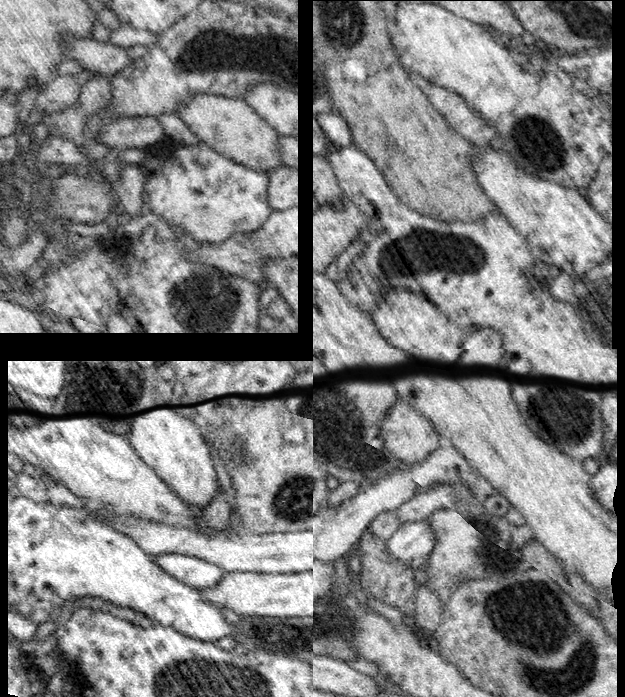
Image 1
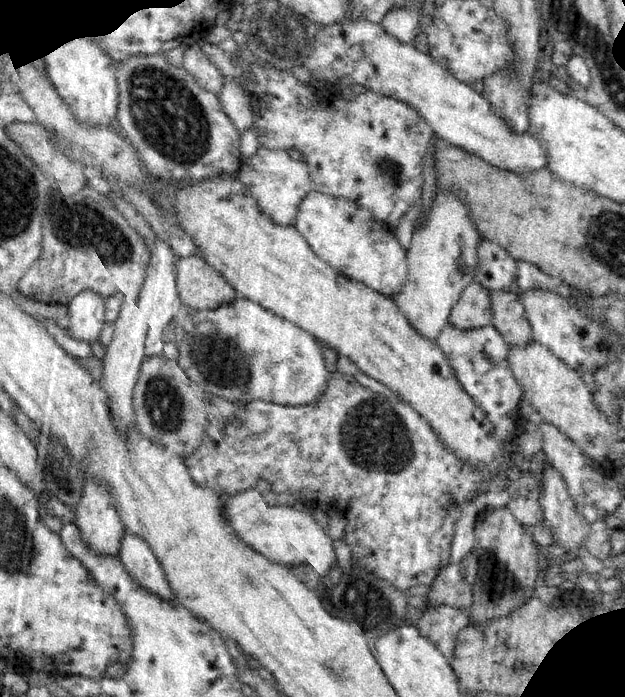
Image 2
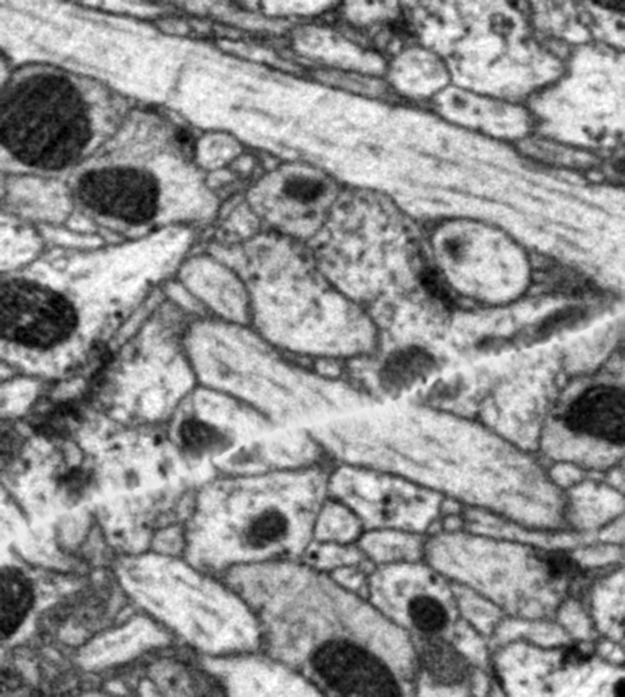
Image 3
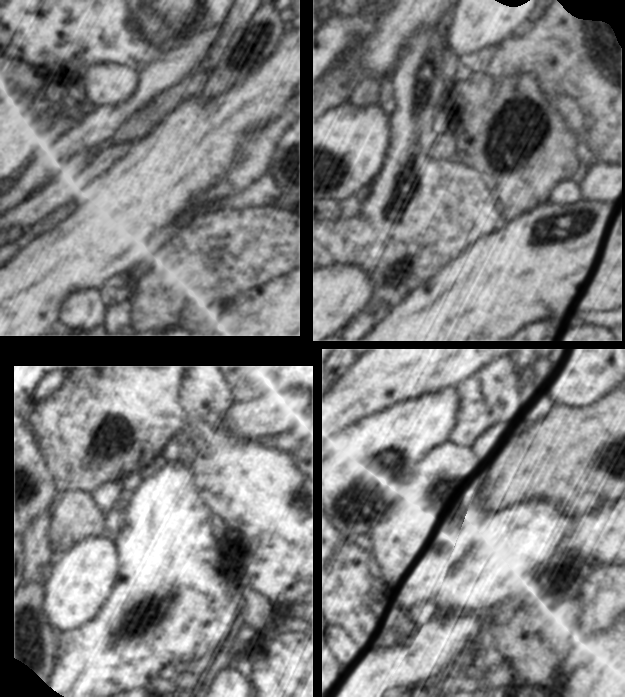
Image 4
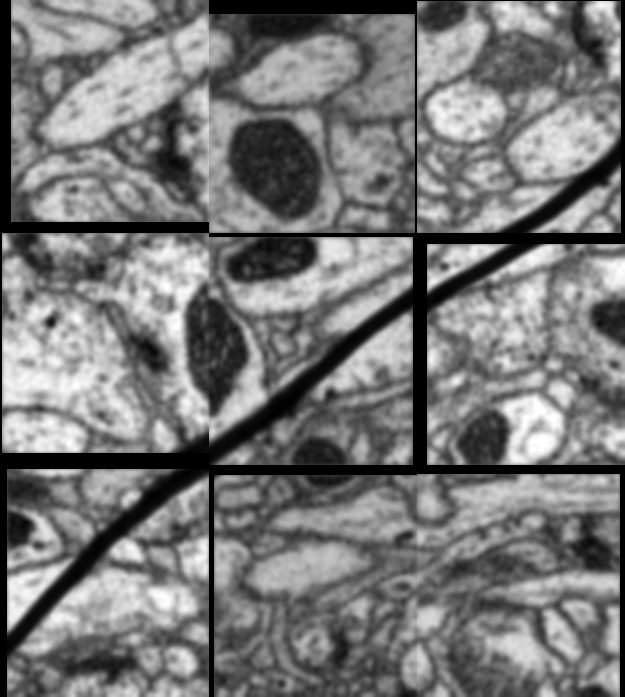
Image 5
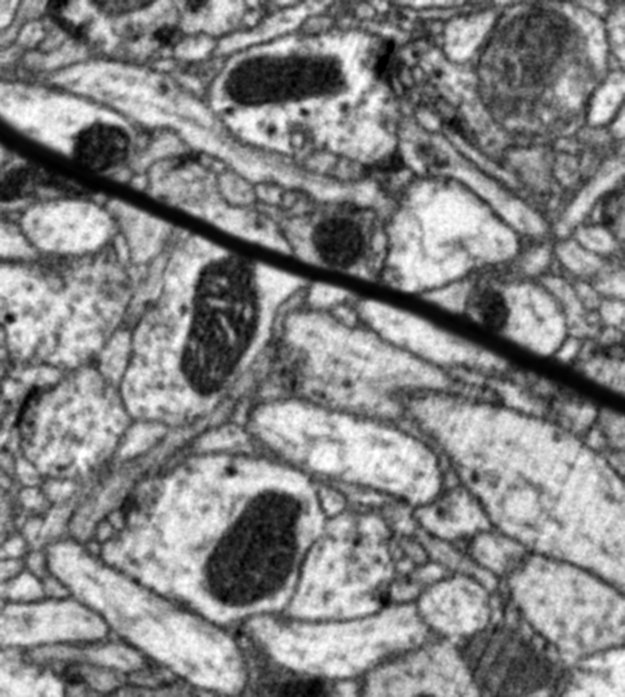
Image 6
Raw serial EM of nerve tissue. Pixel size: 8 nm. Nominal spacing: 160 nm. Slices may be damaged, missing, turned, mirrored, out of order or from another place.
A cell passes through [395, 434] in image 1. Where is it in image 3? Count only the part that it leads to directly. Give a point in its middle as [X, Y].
[212, 282]

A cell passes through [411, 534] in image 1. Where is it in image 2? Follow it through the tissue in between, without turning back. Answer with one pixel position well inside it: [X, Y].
[87, 315]

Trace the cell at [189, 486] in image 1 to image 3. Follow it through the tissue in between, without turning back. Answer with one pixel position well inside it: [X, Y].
[479, 261]

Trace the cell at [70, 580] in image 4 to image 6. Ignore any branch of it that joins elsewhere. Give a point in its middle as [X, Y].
[67, 229]

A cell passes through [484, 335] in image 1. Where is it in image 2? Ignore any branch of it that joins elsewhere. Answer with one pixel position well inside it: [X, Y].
[278, 183]

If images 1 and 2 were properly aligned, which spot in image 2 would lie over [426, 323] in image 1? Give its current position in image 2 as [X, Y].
[328, 210]

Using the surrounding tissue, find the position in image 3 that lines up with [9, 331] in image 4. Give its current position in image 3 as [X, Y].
[172, 92]

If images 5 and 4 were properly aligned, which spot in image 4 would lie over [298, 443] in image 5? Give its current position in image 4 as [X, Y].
[214, 279]

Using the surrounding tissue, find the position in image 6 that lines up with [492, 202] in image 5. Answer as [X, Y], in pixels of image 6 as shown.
[474, 514]

